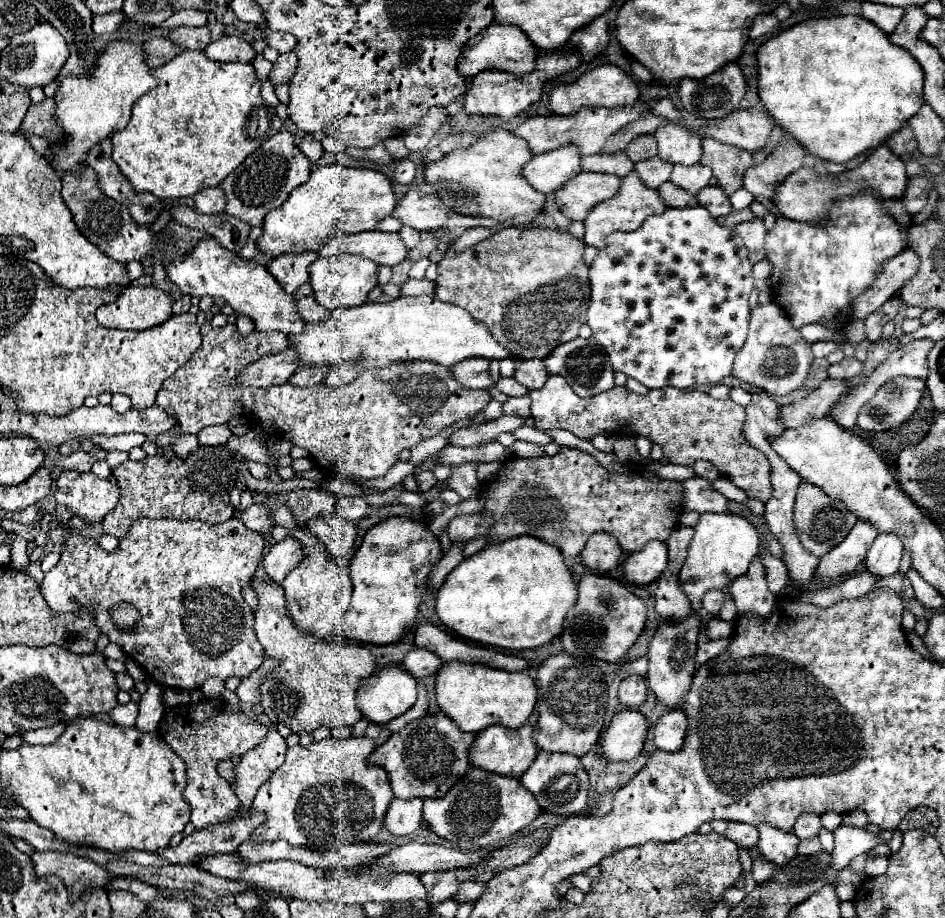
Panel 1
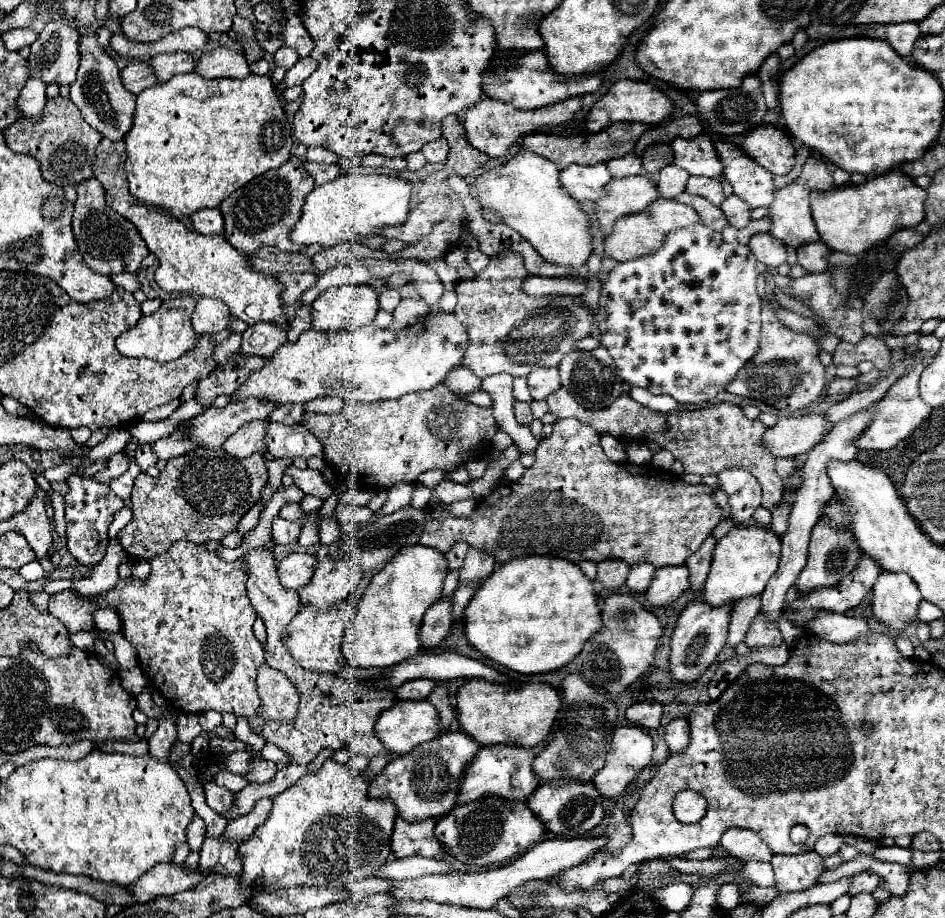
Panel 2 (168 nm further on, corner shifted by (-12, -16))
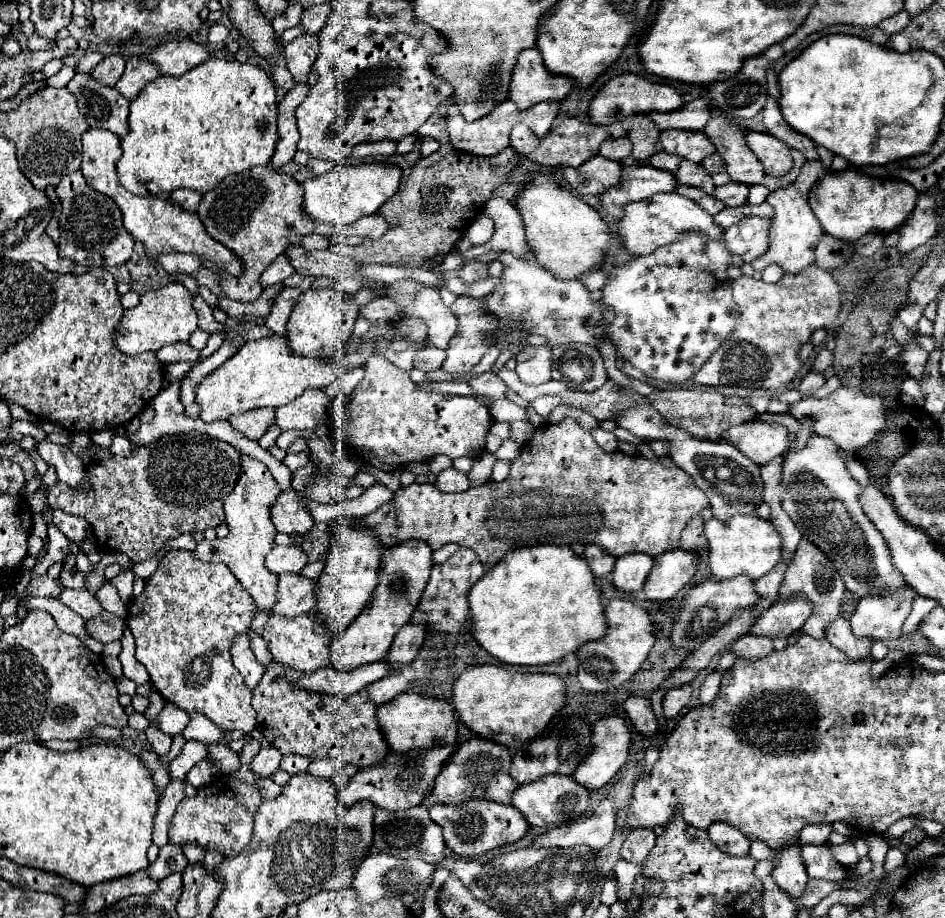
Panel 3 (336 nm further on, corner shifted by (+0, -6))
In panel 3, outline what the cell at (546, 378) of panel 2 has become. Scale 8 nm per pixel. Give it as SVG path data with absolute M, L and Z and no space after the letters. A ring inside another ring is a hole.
M528 346L516 356L516 374L524 384L544 384L552 376L552 354L544 346Z

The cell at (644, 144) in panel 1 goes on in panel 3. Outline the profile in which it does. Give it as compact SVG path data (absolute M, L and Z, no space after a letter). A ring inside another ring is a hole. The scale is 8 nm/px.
M632 116L632 118L628 118L628 138L634 144L632 156L638 162L648 160L652 154L662 150L658 136L660 136L660 130L646 116Z

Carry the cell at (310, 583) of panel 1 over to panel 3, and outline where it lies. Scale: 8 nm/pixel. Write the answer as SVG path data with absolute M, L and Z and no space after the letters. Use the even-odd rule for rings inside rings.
M270 612L262 636L268 642L268 650L272 652L272 658L276 662L282 662L284 666L290 666L300 672L316 672L318 668L324 668L330 664L330 644L334 640L332 634L328 634L328 630L318 632L320 624L322 622L316 618L314 612L296 616L296 618L286 618Z

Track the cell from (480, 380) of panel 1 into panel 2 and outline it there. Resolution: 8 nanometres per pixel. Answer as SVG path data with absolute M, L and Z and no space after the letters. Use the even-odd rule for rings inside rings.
M462 366L462 368L454 368L454 372L448 374L448 380L444 380L444 384L458 396L466 396L470 392L476 392L482 386L482 380Z

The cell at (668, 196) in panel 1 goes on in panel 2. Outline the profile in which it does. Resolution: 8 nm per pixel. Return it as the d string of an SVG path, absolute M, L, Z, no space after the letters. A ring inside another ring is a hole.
M682 192L680 196L676 196L676 200L682 202L682 204L692 206L700 214L702 224L706 224L710 228L718 228L718 232L722 232L726 228L728 220L726 220L724 212L718 206L714 206L710 200L704 200L702 196L692 196L688 192Z

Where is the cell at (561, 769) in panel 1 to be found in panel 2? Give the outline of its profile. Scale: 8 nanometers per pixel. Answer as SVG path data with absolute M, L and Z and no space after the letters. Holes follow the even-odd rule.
M548 780L540 782L540 786L528 796L528 808L536 814L536 818L556 836L562 838L578 838L596 828L604 818L602 796L594 788L592 782L574 782L574 780Z

